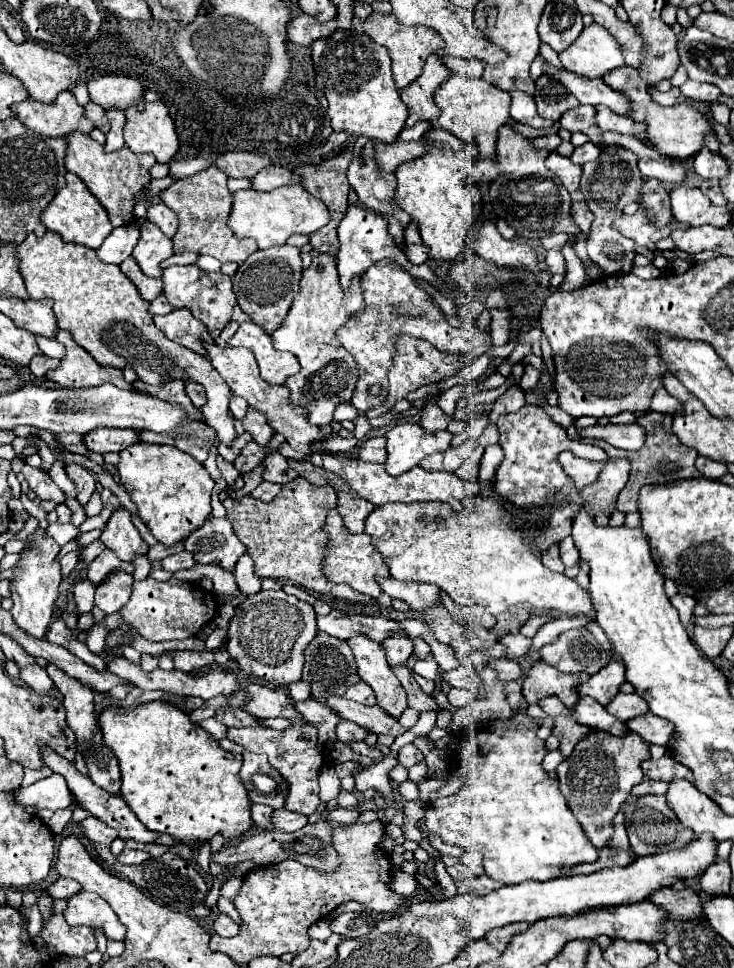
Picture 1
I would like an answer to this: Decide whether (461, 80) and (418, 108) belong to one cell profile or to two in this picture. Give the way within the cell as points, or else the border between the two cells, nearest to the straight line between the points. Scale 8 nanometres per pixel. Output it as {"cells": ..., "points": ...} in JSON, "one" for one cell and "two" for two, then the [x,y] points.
{"cells":"two","points":[[437,120],[440,116],[440,110],[434,97],[435,92],[445,82],[448,82],[450,75],[452,75],[452,72],[447,67]]}

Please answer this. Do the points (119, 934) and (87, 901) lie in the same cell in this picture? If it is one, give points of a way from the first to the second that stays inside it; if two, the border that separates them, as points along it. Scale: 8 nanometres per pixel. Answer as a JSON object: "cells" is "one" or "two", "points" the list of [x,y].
{"cells":"one","points":[[105,914]]}

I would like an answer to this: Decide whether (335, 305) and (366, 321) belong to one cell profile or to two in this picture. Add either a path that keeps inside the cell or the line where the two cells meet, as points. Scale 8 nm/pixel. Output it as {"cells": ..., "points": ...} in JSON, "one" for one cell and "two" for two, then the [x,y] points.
{"cells":"two","points":[[354,359],[353,355],[349,354],[341,346],[336,333],[353,316],[365,310],[365,298],[363,298],[363,289],[360,285],[362,275]]}

